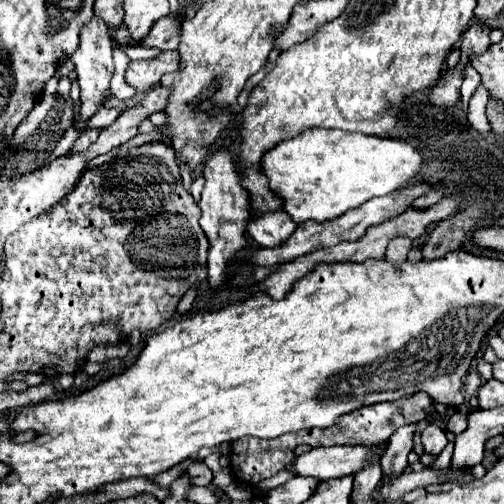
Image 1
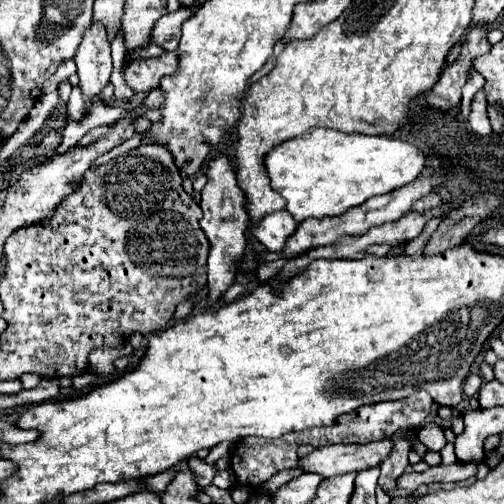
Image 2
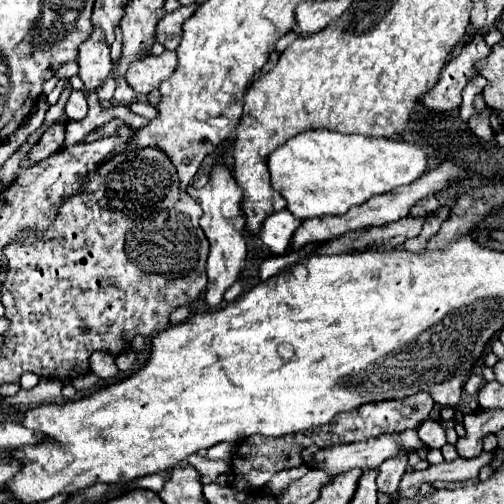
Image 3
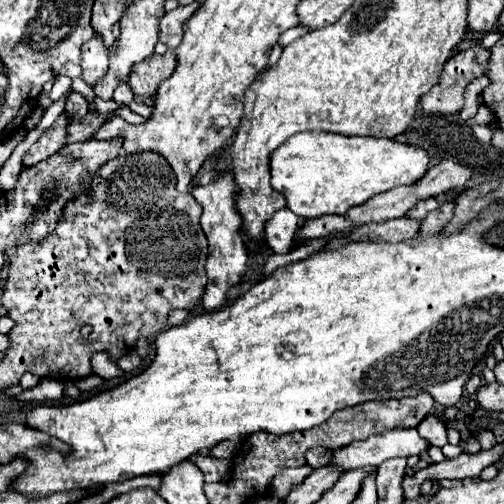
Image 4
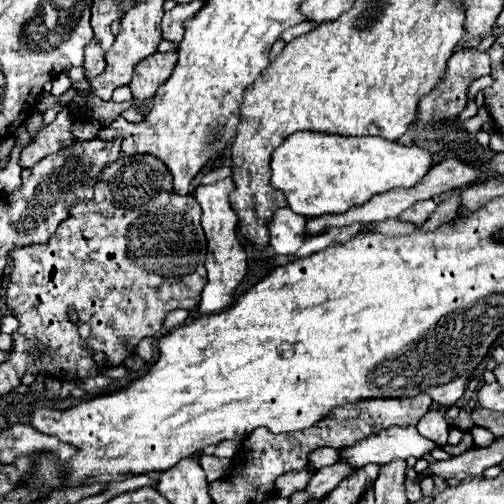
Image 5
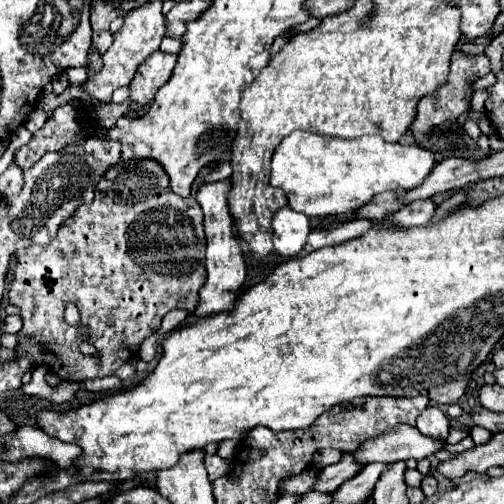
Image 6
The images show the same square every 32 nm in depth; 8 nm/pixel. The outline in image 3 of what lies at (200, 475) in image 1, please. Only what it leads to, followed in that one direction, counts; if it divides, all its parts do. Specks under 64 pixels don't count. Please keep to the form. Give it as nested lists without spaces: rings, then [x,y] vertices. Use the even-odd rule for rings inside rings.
[[[198,454],[188,456],[186,462],[188,462],[192,468],[198,470],[202,484],[210,484],[210,482],[214,482],[214,480],[218,478],[218,474],[230,470],[230,462],[228,462],[228,460],[208,460],[208,458],[202,458],[202,456],[198,456]]]

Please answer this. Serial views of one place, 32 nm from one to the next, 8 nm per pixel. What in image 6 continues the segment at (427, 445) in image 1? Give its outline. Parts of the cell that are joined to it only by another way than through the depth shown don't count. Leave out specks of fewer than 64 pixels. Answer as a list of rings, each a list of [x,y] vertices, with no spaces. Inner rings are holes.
[[[428,406],[416,420],[416,428],[420,432],[424,432],[424,436],[432,436],[434,440],[446,442],[448,438],[448,430],[450,430],[450,422],[446,418],[446,414],[436,408],[436,406]]]

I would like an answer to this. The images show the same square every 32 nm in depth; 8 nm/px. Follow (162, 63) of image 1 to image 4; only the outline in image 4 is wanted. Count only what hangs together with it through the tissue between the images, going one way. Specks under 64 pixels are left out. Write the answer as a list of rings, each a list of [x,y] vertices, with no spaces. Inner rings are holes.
[[[168,50],[166,54],[158,56],[152,54],[148,60],[142,60],[140,64],[132,66],[132,72],[128,74],[128,84],[136,98],[150,98],[158,84],[172,76],[176,68],[176,54]]]

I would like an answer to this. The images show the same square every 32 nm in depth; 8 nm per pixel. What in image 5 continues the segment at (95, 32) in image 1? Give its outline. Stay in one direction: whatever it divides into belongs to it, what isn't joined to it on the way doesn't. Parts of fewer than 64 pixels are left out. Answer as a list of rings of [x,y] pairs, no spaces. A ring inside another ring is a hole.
[[[90,40],[88,48],[84,48],[84,74],[86,74],[86,80],[92,80],[94,76],[100,76],[100,72],[104,72],[104,66],[106,66],[106,60],[104,60],[104,50],[100,48],[100,42],[98,40]]]

